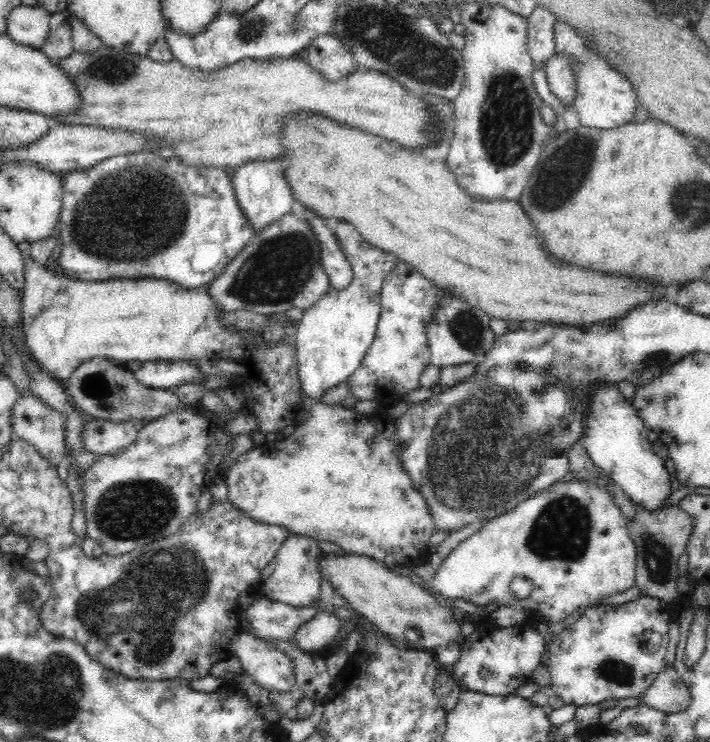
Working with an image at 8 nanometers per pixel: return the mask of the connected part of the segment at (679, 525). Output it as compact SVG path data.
M672 505L653 511L638 510L636 516L626 523L636 545L636 587L643 596L664 600L666 604L674 601L679 596L676 586L678 559L685 551L688 536L692 534L694 518L678 505Z

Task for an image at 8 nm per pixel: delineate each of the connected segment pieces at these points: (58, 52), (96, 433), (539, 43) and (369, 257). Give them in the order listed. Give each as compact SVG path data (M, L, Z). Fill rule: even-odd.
M54 12L49 15L49 35L41 49L48 58L55 62L68 58L74 52L71 29L65 14Z
M94 418L88 419L81 434L84 450L97 455L117 453L137 438L134 422L112 423Z
M536 5L527 19L528 53L536 68L546 64L555 53L554 23L557 20L556 15L542 5Z
M348 221L332 222L331 227L340 249L352 267L352 280L343 289L329 287L319 301L316 301L309 309L304 311L294 336L295 345L297 346L295 352L297 376L301 391L304 391L308 397L318 399L318 401L321 401L319 398L329 388L338 386L338 384L346 384L348 378L352 377L354 371L360 366L366 351L373 343L377 331L377 324L381 315L381 288L383 282L399 261L395 254L385 253L380 248L375 248L372 244L369 244Z

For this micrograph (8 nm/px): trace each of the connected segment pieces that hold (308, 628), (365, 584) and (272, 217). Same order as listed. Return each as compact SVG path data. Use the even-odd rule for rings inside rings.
M317 613L293 634L293 642L304 653L321 651L337 640L342 624L343 621L331 613Z
M320 552L318 571L322 578L328 578L335 590L347 600L350 611L356 611L359 617L374 624L379 634L384 634L393 642L406 644L414 650L436 649L451 643L461 644L462 620L457 619L449 606L440 606L440 602L427 590L414 584L404 573L400 575L386 568L380 560L369 556L348 554L346 556ZM408 630L420 630L420 641L409 643L406 639Z
M282 160L249 161L235 169L233 175L230 175L231 185L236 193L238 205L252 224L255 234L262 232L266 225L280 220L281 216L288 214L297 206L292 189L285 178L285 165Z

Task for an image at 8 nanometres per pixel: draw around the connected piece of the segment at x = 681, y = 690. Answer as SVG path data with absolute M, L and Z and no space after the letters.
M664 666L656 676L652 686L642 694L641 702L661 712L682 713L688 711L688 706L690 706L690 689L688 689L688 685L684 683L674 666Z

